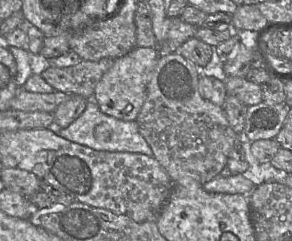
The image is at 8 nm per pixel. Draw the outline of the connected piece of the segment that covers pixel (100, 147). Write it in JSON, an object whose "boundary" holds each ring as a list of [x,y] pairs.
{"boundary":[[[87,99],[85,111],[67,128],[61,129],[53,123],[48,128],[51,132],[65,140],[96,151],[128,152],[143,154],[149,157],[153,156],[151,148],[139,133],[135,120],[126,122],[104,114],[100,111],[94,99]]]}

